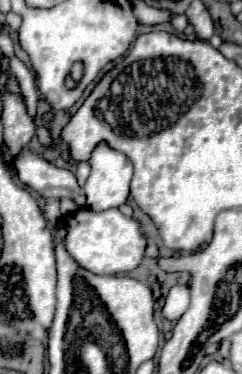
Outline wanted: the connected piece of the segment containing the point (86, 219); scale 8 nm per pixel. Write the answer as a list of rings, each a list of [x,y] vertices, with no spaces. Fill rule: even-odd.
[[[79,209],[65,217],[67,239],[65,247],[71,257],[85,269],[95,275],[117,275],[133,271],[145,257],[147,239],[141,231],[141,223],[133,217],[125,217],[119,209],[107,209],[101,213],[93,213],[89,209]]]

